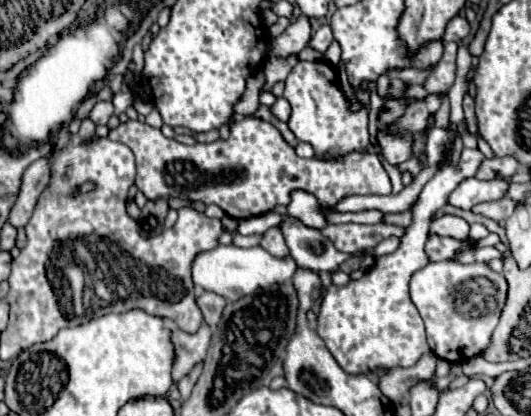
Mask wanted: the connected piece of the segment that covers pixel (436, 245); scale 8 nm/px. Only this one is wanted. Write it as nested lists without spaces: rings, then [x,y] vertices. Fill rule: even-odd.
[[[431,236],[425,244],[425,252],[433,262],[439,260],[451,260],[457,252],[463,252],[467,248],[475,248],[477,242],[471,238],[465,240],[455,240],[455,238],[441,238],[441,236]]]

